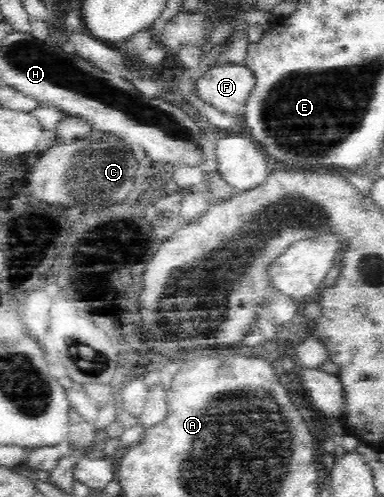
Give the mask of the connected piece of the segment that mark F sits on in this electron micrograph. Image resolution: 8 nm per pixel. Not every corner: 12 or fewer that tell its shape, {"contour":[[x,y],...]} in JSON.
{"contour":[[224,62],[197,82],[196,95],[241,120],[254,87],[248,67]]}

